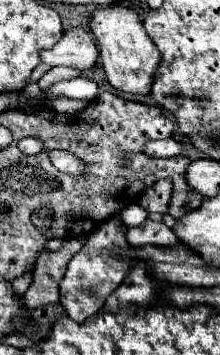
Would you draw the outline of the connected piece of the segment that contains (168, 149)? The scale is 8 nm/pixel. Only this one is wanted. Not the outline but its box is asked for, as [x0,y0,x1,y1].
[143,139,183,157]

